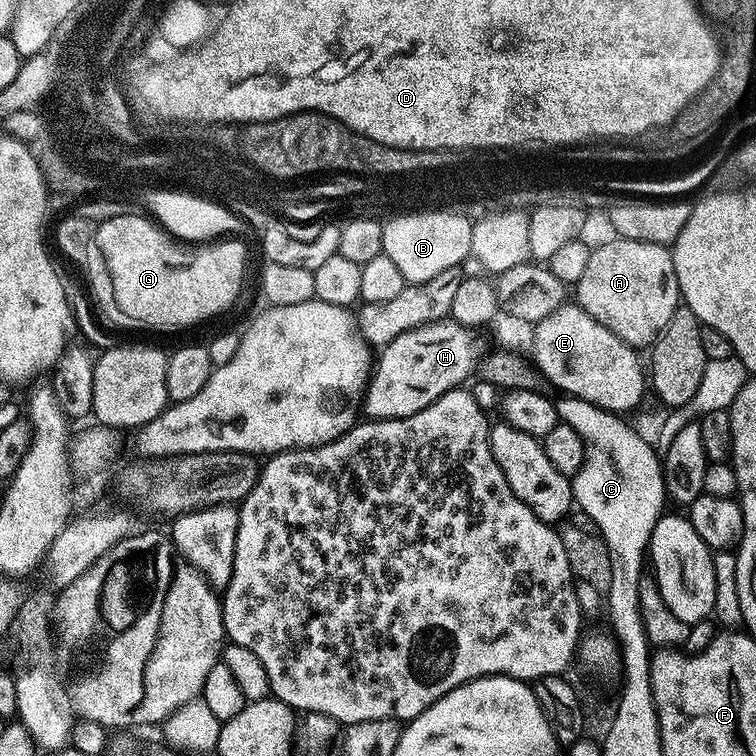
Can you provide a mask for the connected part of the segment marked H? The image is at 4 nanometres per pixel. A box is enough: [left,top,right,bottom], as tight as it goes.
[362,318,478,420]

